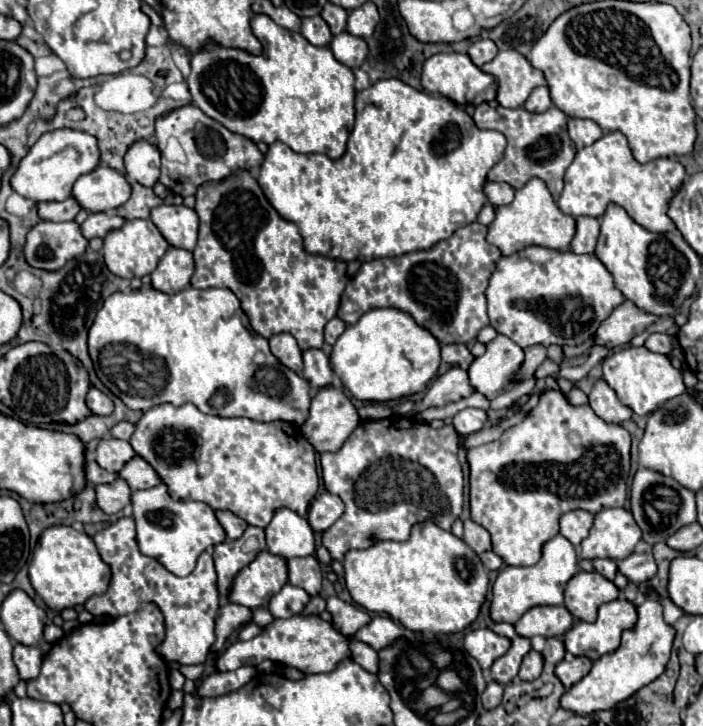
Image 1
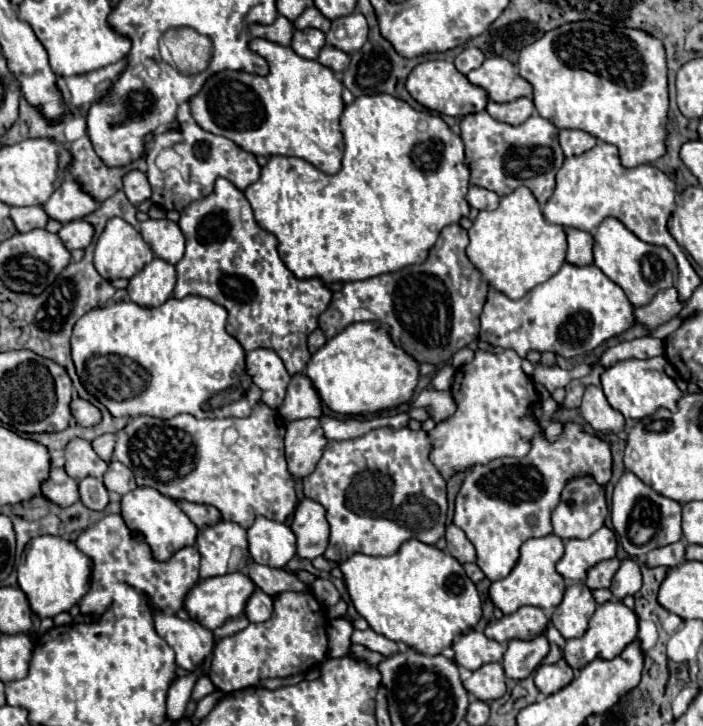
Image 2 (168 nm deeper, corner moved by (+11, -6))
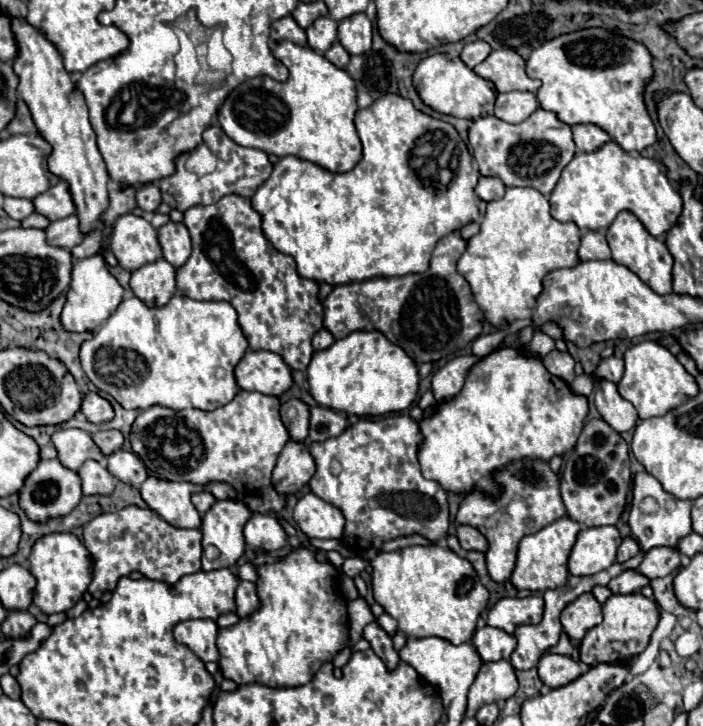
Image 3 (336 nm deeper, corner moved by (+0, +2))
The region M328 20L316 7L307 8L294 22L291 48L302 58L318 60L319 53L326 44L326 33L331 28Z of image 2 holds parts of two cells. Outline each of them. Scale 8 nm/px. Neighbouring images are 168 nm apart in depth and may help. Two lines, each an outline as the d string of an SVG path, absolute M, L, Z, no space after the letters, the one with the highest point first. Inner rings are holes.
M316 7L307 8L294 22L294 29L306 30L306 28L316 28L323 33L328 33L332 21L328 20L319 12Z
M316 28L294 29L291 48L302 58L318 60L319 53L326 44L326 33Z

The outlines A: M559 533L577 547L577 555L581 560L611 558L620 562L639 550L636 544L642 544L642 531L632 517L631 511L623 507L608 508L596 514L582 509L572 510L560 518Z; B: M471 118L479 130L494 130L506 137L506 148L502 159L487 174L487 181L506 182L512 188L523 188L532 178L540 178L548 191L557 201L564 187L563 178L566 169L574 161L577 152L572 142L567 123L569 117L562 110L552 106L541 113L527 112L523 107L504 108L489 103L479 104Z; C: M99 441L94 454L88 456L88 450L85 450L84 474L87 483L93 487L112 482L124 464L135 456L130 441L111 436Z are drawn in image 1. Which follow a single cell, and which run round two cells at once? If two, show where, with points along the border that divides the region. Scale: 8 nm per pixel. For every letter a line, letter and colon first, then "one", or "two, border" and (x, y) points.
A: two, border (595, 514), (587, 535), (577, 547)
B: one
C: two, border (94, 454), (95, 461), (101, 467), (116, 473)

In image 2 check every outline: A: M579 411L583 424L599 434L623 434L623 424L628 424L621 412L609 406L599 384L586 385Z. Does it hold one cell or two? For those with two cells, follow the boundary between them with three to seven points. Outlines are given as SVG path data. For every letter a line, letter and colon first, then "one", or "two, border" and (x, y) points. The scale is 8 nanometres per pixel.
A: one

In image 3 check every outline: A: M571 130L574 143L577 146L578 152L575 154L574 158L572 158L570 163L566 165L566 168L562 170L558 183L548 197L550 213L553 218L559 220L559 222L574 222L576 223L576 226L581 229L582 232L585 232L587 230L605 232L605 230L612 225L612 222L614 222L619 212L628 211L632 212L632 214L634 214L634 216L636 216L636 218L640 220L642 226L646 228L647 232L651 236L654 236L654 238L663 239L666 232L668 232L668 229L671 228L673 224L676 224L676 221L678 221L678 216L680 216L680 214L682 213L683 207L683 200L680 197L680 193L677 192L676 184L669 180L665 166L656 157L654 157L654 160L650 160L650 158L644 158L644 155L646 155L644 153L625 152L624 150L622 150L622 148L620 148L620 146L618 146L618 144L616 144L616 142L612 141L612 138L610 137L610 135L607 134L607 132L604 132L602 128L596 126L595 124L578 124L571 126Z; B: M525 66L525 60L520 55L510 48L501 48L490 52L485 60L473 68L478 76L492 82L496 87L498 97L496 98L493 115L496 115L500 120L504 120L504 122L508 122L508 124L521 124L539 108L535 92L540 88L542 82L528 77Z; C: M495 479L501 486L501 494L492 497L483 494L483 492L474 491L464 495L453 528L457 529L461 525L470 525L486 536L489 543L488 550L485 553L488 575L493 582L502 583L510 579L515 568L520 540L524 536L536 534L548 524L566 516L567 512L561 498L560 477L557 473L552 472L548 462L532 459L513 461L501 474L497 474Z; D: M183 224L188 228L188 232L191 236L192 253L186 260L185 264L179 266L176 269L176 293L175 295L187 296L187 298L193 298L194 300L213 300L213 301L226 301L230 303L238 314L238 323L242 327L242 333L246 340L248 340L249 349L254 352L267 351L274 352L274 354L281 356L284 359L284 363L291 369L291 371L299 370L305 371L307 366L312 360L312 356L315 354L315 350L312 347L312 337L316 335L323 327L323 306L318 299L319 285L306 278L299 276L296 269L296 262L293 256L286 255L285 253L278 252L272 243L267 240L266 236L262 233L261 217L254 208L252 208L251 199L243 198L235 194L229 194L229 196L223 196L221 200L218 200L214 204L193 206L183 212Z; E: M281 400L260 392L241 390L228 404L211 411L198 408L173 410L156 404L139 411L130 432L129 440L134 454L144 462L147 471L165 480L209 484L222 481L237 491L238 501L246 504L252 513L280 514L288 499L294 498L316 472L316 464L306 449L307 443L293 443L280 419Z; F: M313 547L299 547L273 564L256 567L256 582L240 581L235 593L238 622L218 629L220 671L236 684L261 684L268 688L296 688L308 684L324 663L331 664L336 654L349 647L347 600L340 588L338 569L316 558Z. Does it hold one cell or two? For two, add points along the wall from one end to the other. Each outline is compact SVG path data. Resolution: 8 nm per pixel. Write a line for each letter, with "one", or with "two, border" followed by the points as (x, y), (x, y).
A: two, border (611, 141), (606, 142), (597, 150), (578, 152)
B: two, border (498, 93), (513, 90), (524, 90), (534, 93)
C: one
D: one
E: two, border (289, 439), (277, 455), (270, 477), (272, 486), (288, 498)
F: two, border (255, 582), (257, 608), (248, 615), (239, 617)

